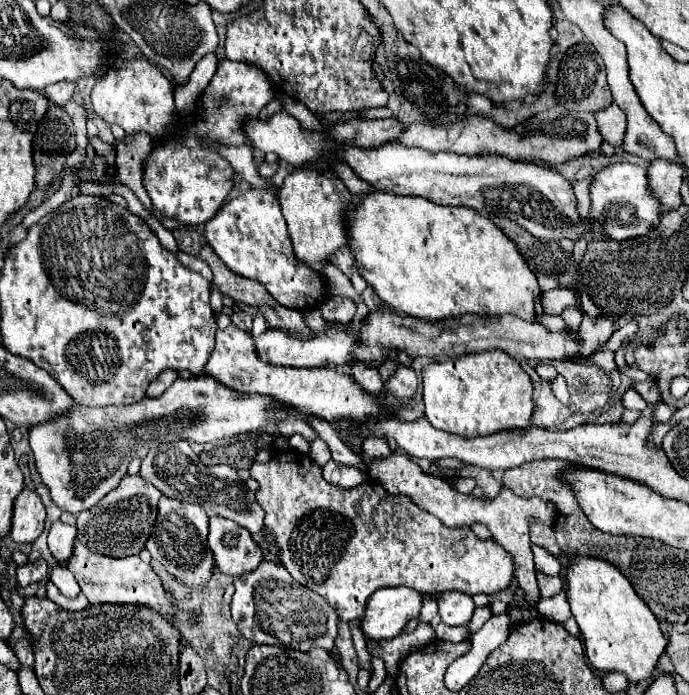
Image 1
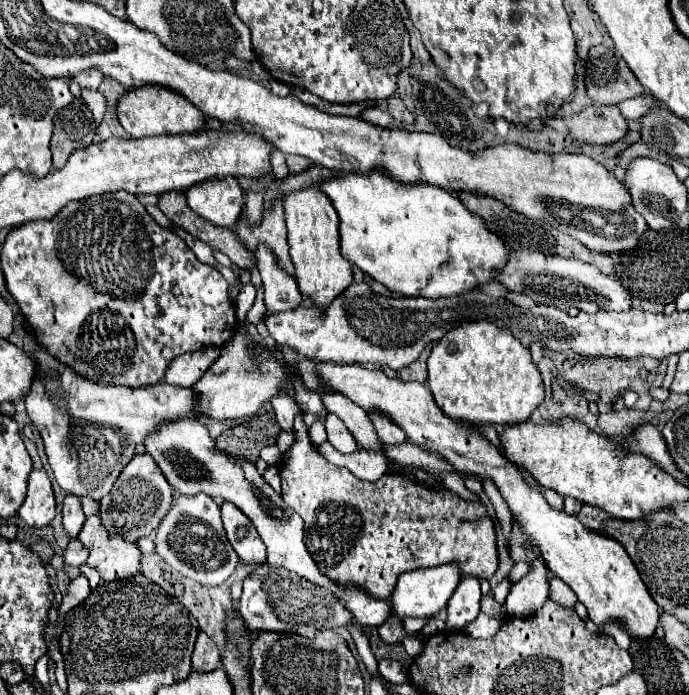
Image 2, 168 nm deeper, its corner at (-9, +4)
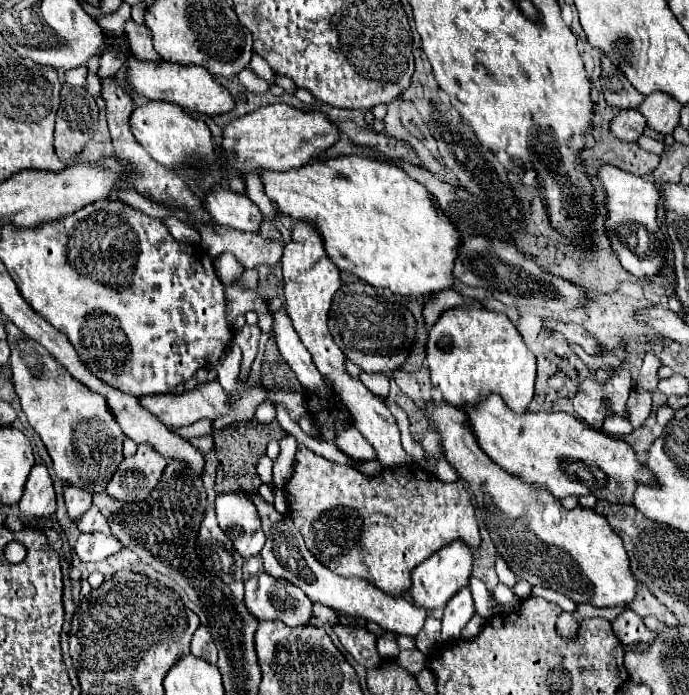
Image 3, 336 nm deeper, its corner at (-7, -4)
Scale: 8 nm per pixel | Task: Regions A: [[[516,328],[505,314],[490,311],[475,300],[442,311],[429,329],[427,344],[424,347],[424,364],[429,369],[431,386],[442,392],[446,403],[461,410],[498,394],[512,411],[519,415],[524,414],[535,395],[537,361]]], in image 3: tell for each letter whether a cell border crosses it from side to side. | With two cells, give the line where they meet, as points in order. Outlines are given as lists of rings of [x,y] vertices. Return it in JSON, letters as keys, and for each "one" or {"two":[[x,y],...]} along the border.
{"A":"one"}

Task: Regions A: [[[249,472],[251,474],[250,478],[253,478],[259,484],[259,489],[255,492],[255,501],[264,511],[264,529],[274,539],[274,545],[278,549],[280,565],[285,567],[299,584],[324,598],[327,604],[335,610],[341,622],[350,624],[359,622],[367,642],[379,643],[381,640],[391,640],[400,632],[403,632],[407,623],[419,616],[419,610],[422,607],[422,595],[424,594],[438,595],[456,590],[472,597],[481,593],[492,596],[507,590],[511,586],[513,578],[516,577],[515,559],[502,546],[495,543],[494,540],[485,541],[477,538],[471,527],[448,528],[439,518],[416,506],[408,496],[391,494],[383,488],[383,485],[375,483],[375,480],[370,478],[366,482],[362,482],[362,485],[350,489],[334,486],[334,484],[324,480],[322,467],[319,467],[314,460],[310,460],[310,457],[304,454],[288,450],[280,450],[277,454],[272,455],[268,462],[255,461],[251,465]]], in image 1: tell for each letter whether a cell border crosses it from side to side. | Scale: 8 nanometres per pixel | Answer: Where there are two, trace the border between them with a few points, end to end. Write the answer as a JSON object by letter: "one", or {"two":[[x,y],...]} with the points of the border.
{"A":{"two":[[422,594],[411,587],[381,587],[367,599],[359,621]]}}

